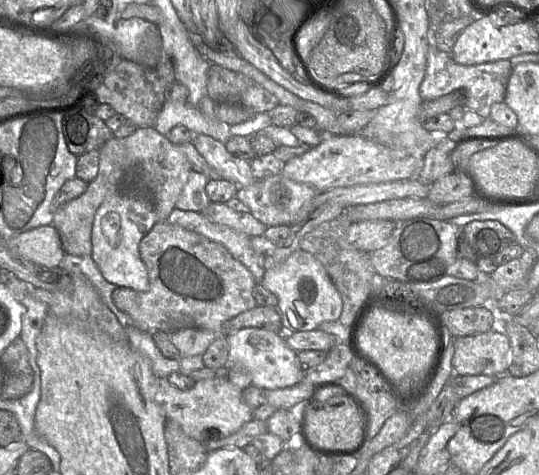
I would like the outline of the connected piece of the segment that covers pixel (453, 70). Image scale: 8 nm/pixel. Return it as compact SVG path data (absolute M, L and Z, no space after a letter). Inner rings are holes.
M428 44L425 77L419 87L423 101L433 100L453 91L465 91L466 110L476 112L483 119L489 118L491 106L505 98L507 83L512 72L510 60L498 60L478 65L461 65L451 58L451 53L440 51Z

